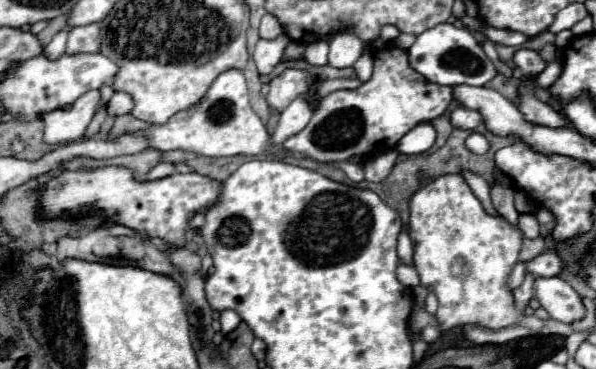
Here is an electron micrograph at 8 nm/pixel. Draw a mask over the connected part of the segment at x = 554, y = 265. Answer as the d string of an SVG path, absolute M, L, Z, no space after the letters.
M555 252L541 254L541 256L533 258L531 262L527 262L527 274L533 274L535 278L557 276L559 272L561 272L561 260Z

